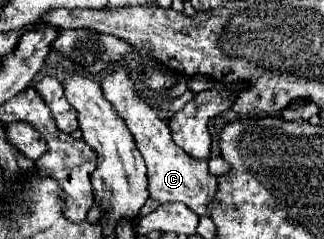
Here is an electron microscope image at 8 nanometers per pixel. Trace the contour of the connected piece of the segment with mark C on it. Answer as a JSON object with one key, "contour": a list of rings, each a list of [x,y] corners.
{"contour":[[[119,68],[117,72],[105,76],[101,82],[105,98],[113,104],[119,118],[123,118],[123,122],[131,130],[137,150],[145,158],[151,198],[159,200],[161,204],[183,202],[197,216],[209,216],[209,204],[215,200],[215,192],[217,192],[217,176],[209,172],[209,162],[191,158],[183,148],[173,144],[171,130],[167,128],[167,120],[159,116],[159,110],[155,106],[143,102],[139,92],[133,86],[135,82],[127,68]]]}

